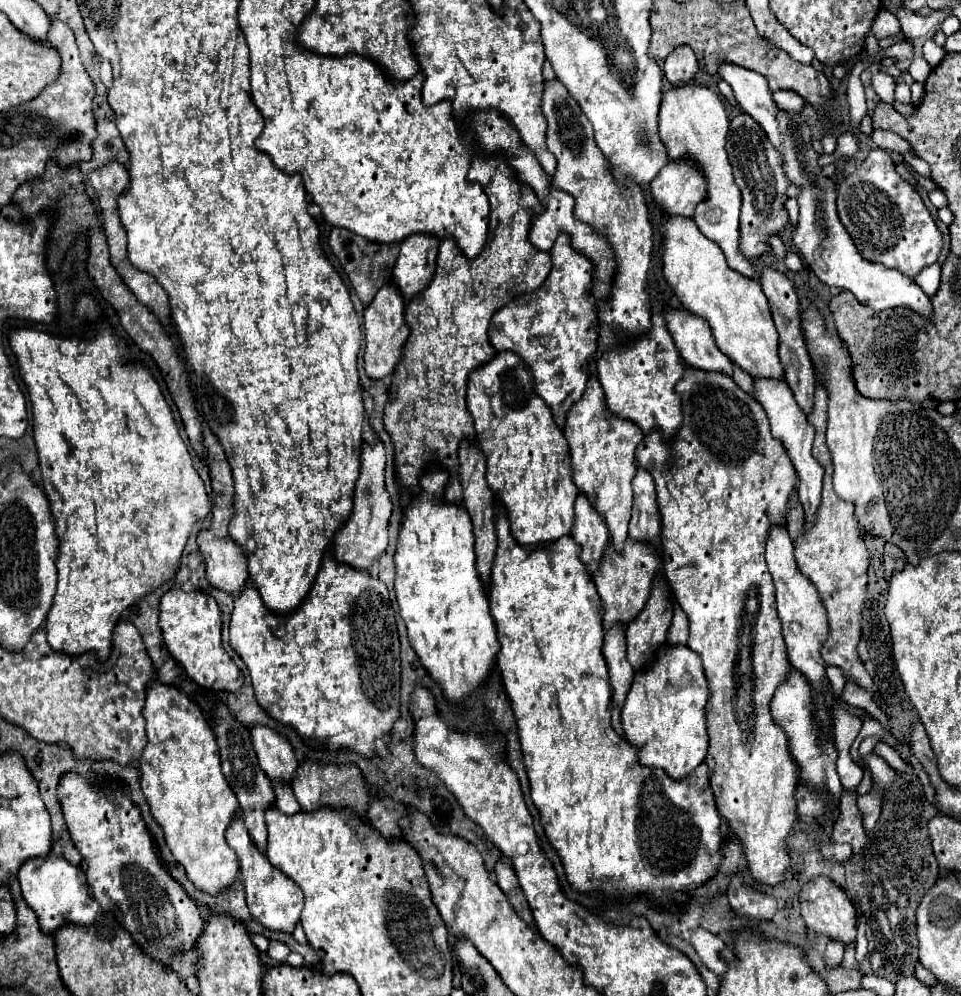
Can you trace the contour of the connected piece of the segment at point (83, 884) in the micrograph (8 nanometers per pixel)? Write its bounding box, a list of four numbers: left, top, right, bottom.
[19,854,101,936]

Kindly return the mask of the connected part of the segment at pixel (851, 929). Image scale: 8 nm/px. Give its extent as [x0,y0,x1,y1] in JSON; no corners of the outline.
[799,878,857,946]

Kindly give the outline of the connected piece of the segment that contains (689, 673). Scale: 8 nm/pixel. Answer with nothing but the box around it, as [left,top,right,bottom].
[621,646,709,780]

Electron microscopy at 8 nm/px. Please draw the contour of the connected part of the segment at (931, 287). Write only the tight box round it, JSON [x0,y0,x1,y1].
[915,262,941,296]

